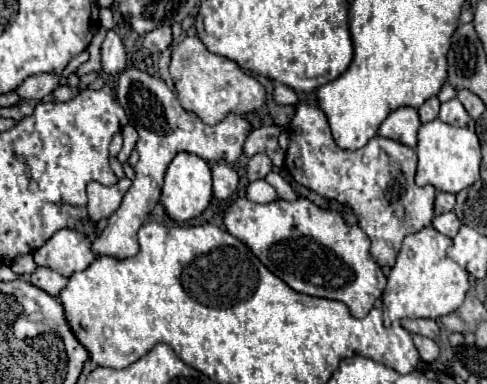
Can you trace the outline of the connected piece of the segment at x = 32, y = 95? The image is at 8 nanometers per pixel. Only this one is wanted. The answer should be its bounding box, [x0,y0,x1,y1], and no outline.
[16,74,58,100]

